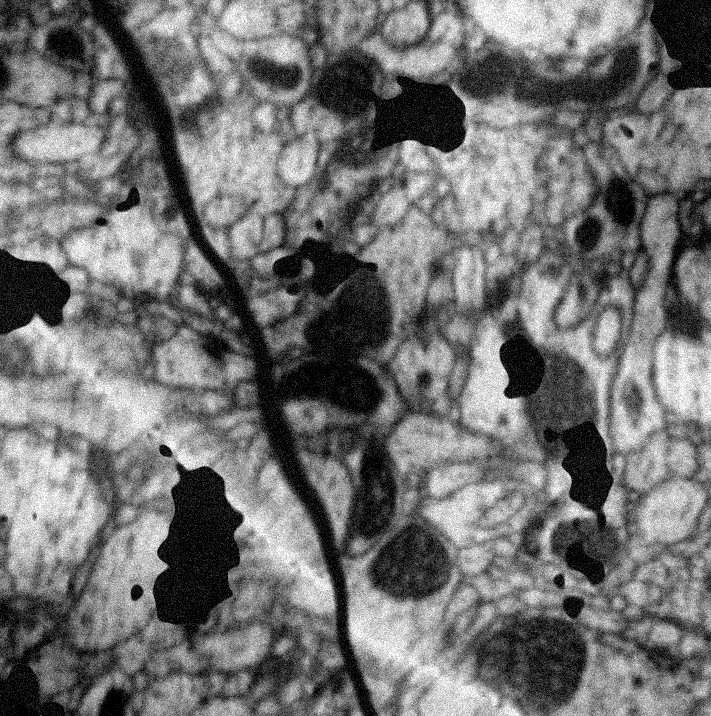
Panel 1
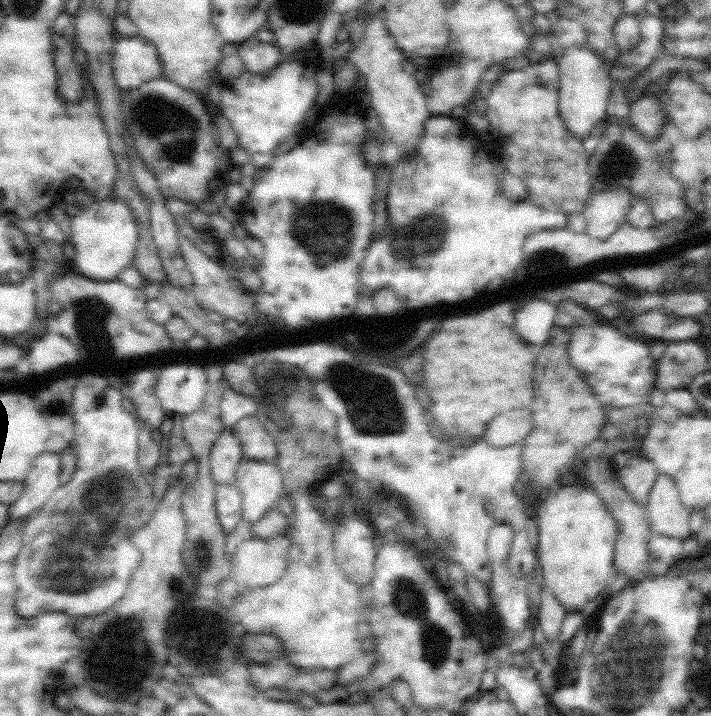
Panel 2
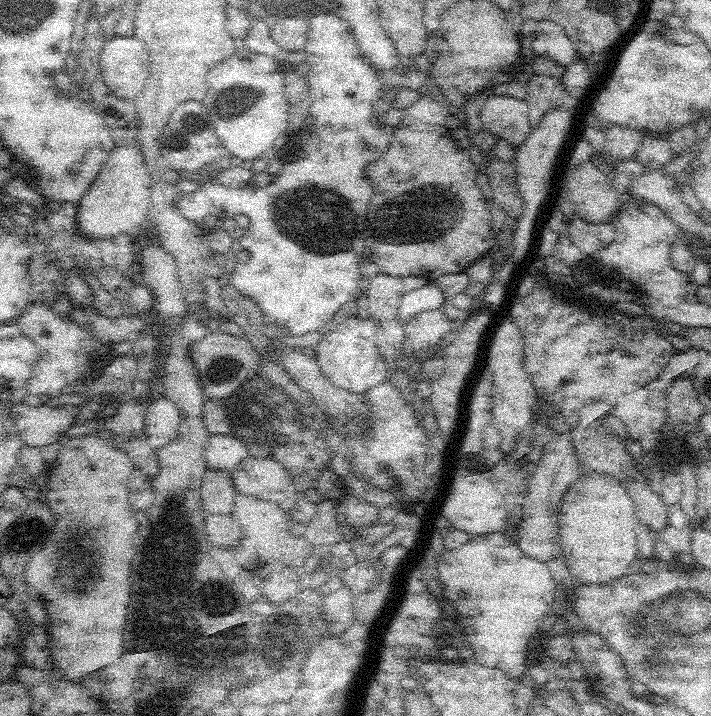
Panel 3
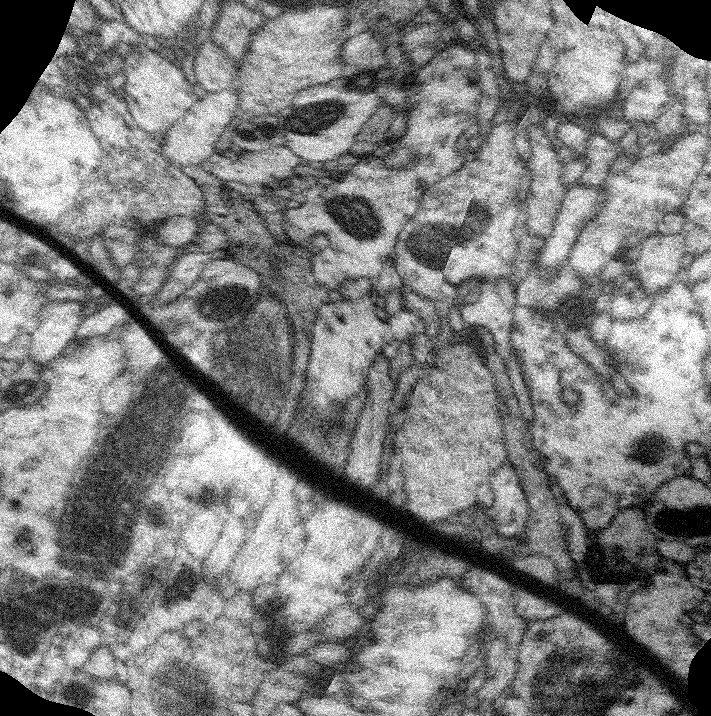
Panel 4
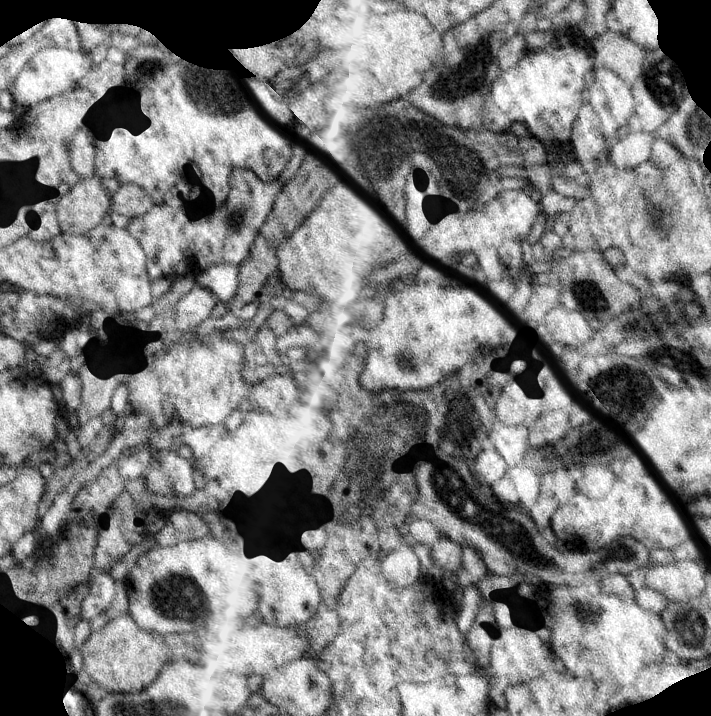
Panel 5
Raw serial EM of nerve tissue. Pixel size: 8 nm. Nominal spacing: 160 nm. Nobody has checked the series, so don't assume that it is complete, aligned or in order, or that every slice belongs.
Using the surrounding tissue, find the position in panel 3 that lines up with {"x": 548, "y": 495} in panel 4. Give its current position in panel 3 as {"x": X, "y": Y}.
{"x": 552, "y": 415}

